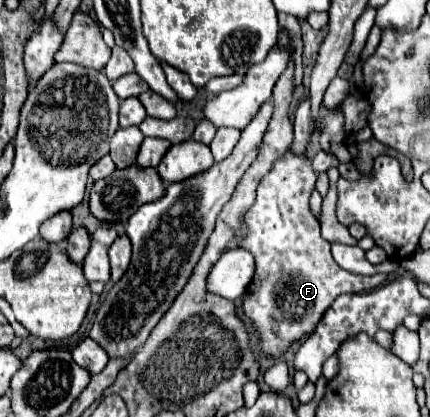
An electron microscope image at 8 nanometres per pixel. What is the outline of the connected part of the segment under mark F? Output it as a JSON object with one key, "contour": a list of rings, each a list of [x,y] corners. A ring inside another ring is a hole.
{"contour":[[[284,153],[262,177],[256,201],[242,217],[248,231],[238,245],[248,249],[256,261],[250,287],[242,295],[242,311],[258,333],[260,351],[272,359],[284,357],[292,343],[312,333],[338,295],[370,291],[388,279],[384,273],[366,277],[344,271],[332,259],[330,243],[322,239],[320,223],[308,207],[316,179],[318,175],[308,155]]]}

